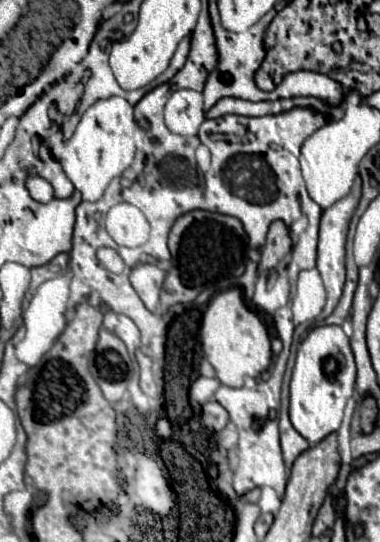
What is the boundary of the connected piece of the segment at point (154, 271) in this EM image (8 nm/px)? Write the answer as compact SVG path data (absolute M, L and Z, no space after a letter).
M139 263L131 269L131 285L139 293L149 311L159 309L159 293L165 279L165 271L155 263Z

